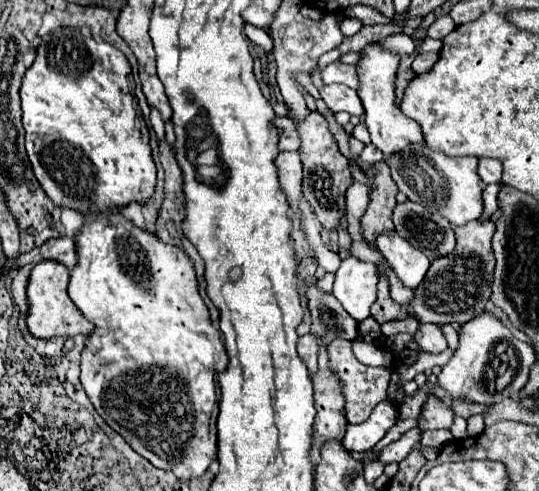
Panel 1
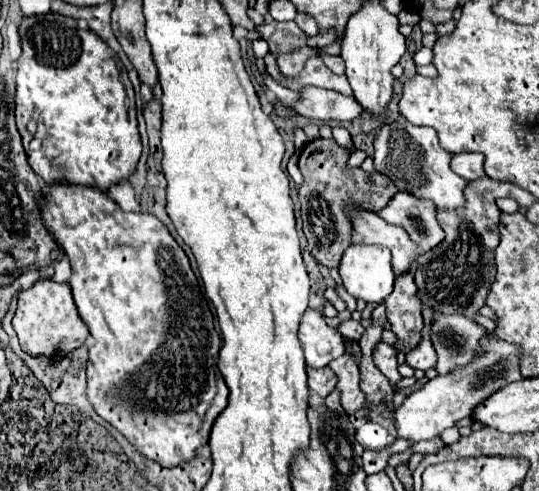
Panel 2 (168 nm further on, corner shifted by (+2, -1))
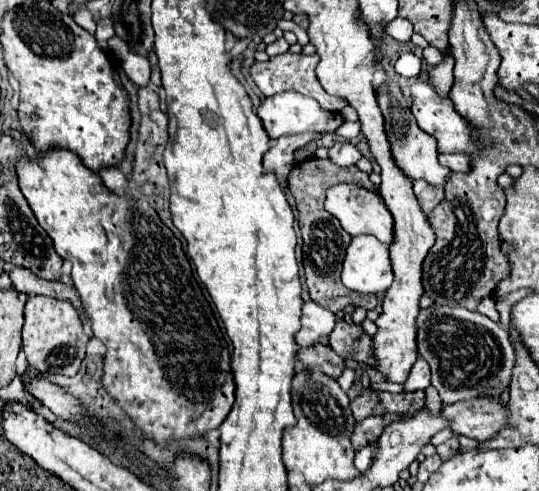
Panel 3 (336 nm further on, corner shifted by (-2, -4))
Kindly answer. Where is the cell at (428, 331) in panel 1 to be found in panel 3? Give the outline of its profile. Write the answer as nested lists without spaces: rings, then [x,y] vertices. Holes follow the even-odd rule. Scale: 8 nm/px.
[[[418,359],[410,371],[410,377],[404,385],[406,391],[418,391],[418,389],[428,389],[430,387],[430,367],[426,361]]]

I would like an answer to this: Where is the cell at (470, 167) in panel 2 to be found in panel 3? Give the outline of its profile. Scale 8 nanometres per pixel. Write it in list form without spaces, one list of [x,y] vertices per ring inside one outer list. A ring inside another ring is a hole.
[[[438,153],[438,161],[440,165],[448,167],[450,171],[466,171],[470,169],[470,159],[468,155],[462,155],[462,153]]]

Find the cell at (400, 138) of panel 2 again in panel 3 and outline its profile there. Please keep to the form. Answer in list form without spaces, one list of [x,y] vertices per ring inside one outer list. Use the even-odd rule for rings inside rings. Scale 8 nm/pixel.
[[[386,79],[382,81],[378,87],[376,87],[376,101],[378,101],[378,107],[384,115],[384,125],[386,125],[386,135],[388,135],[388,141],[392,145],[392,153],[394,153],[394,159],[398,161],[398,167],[414,181],[414,179],[426,179],[430,185],[444,185],[446,183],[446,177],[448,177],[448,169],[438,165],[438,153],[436,153],[436,145],[434,145],[434,139],[424,133],[416,121],[414,121],[414,115],[402,95],[402,89],[396,81],[392,79]]]

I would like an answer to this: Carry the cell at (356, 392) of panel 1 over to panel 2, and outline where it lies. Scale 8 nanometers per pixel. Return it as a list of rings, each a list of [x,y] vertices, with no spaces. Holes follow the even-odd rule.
[[[344,352],[340,358],[330,362],[328,366],[338,376],[336,388],[340,390],[342,408],[348,414],[356,414],[358,410],[362,410],[366,404],[366,394],[362,394],[360,390],[360,376],[358,376],[360,372],[358,372],[358,364],[354,356],[350,352]]]

